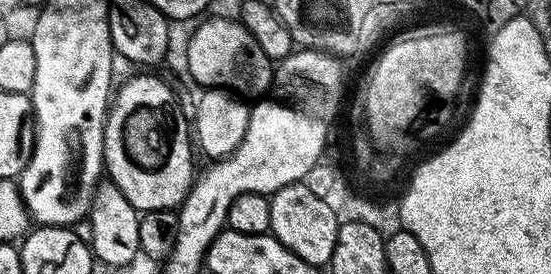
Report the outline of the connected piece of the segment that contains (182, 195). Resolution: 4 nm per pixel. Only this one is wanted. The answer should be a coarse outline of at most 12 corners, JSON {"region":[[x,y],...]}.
{"region":[[155,75],[118,84],[103,165],[141,213],[191,191],[189,115]]}

